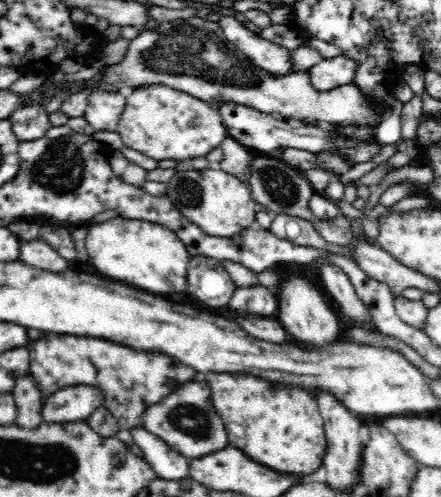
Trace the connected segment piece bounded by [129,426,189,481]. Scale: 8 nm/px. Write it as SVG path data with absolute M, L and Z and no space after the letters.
M140 426L129 431L132 433L133 441L140 446L144 460L152 466L156 477L180 481L188 476L189 460L168 446L159 436L154 436Z

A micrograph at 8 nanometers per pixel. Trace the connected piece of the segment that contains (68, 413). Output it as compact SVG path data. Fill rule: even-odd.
M72 385L43 398L42 420L49 423L86 421L104 404L104 393L90 385Z

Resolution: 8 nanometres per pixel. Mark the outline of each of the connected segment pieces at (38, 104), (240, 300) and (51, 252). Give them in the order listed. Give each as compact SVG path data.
M30 101L27 105L20 105L13 113L9 122L20 141L38 140L46 136L52 128L49 113L42 101Z
M263 285L236 287L231 299L226 304L226 310L248 312L260 317L275 318L278 301L273 288Z
M37 238L30 241L21 241L19 260L30 267L55 273L65 271L72 266L66 258L60 256L56 249Z

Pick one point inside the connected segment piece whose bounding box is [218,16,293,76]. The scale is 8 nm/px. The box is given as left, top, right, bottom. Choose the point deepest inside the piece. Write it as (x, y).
(275, 59)

